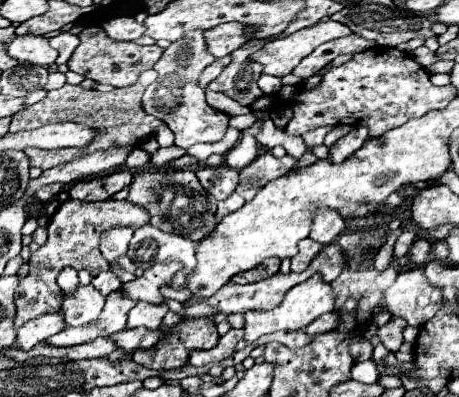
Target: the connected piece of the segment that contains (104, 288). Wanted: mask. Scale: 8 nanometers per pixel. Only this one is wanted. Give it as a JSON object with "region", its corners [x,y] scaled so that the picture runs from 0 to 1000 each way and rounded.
{"region":[[[205,683],[200,688],[200,718],[222,743],[240,743],[244,733],[257,733],[266,723],[266,708],[244,683]]]}

